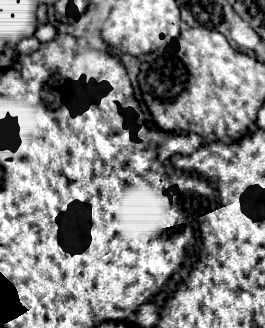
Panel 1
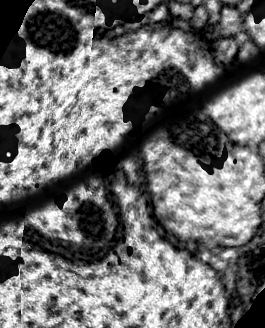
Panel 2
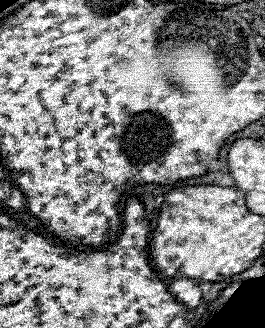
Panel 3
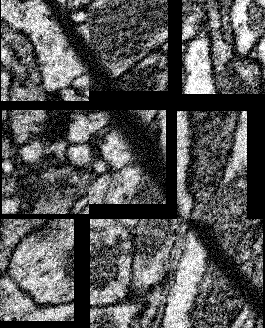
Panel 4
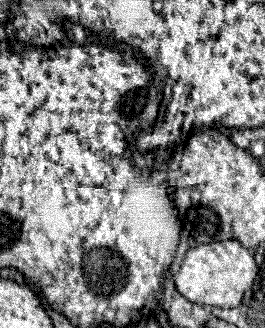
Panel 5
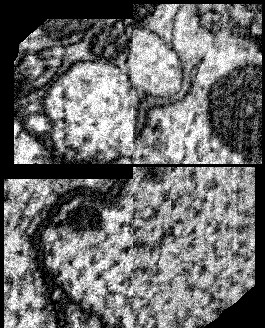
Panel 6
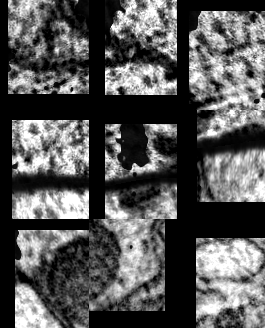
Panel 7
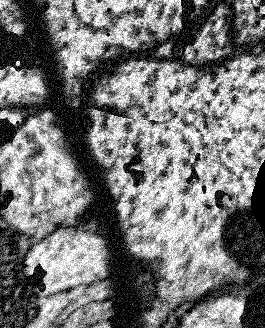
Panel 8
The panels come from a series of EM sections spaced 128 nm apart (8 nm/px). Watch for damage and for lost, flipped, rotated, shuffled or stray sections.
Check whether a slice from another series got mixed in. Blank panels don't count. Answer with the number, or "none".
4

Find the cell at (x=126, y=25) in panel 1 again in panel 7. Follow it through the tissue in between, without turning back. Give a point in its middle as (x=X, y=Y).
(x=236, y=259)

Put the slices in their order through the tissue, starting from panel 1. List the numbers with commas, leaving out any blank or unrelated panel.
1, 2, 5, 8, 6, 7, 3

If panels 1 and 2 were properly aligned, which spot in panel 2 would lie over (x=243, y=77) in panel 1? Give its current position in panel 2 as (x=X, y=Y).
(x=238, y=217)

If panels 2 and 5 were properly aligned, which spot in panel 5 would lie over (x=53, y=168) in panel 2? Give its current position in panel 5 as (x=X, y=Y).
(x=37, y=116)

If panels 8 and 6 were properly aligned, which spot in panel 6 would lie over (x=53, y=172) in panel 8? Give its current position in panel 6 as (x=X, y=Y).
(x=101, y=117)

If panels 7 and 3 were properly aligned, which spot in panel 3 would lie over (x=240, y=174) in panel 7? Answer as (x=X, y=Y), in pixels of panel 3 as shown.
(x=221, y=213)

